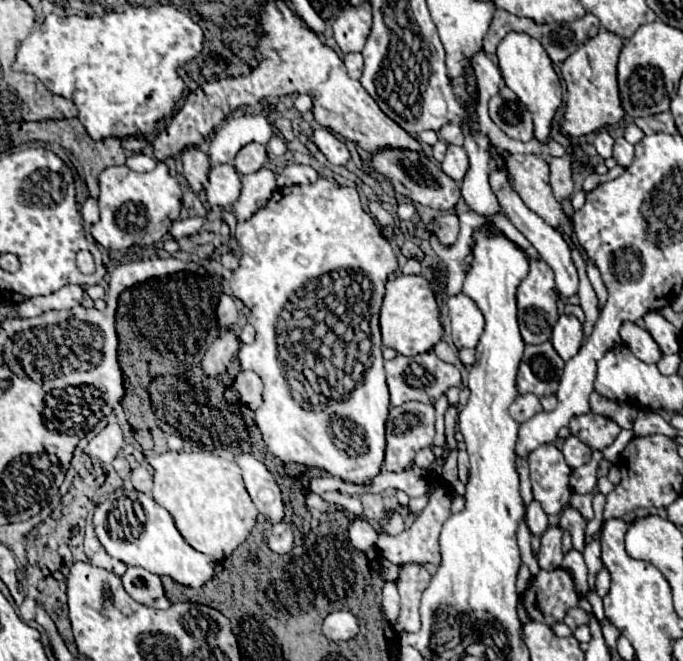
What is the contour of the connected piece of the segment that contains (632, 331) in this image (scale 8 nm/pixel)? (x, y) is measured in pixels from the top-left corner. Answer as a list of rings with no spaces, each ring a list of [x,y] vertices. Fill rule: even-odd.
[[[624,323],[620,329],[620,337],[640,361],[644,361],[644,363],[660,361],[662,351],[646,329],[640,329],[636,323]]]

